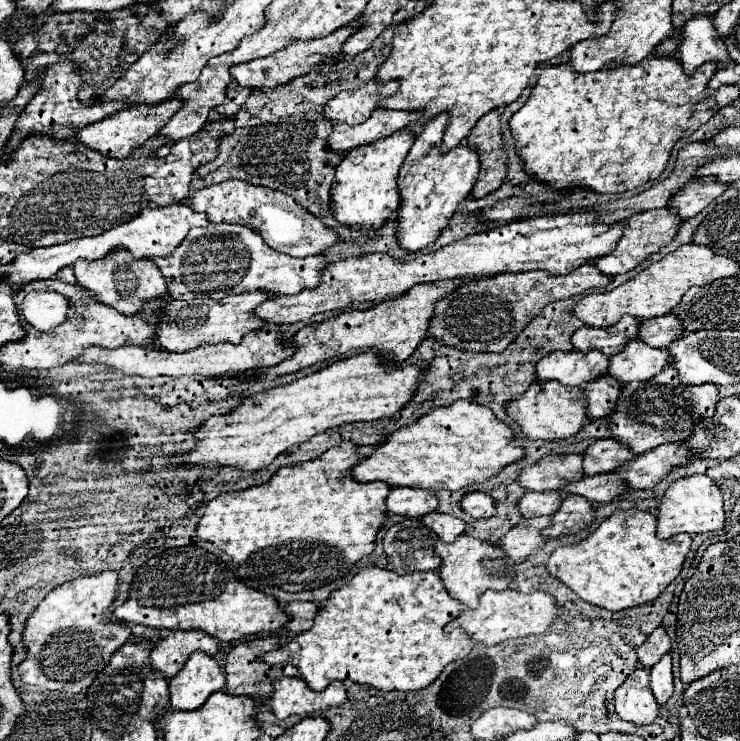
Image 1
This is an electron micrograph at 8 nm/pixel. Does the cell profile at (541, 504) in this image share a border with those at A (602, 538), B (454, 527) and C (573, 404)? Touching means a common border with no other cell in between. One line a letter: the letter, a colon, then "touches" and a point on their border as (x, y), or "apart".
A: apart
B: apart
C: apart

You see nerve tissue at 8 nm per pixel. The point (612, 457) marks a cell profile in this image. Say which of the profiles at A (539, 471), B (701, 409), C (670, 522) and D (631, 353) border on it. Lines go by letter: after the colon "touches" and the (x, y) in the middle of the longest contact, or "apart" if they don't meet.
A: touches (582, 465)
B: touches (625, 445)
C: apart
D: apart

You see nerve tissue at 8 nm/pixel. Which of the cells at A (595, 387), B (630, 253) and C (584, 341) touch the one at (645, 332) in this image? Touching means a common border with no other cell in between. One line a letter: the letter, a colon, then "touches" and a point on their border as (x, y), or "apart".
A: apart
B: apart
C: touches (639, 328)

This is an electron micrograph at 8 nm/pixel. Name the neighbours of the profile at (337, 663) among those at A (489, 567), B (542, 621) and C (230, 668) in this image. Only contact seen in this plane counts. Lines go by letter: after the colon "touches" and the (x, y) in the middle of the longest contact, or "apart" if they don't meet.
A: touches (448, 592)
B: touches (459, 628)
C: touches (280, 663)

